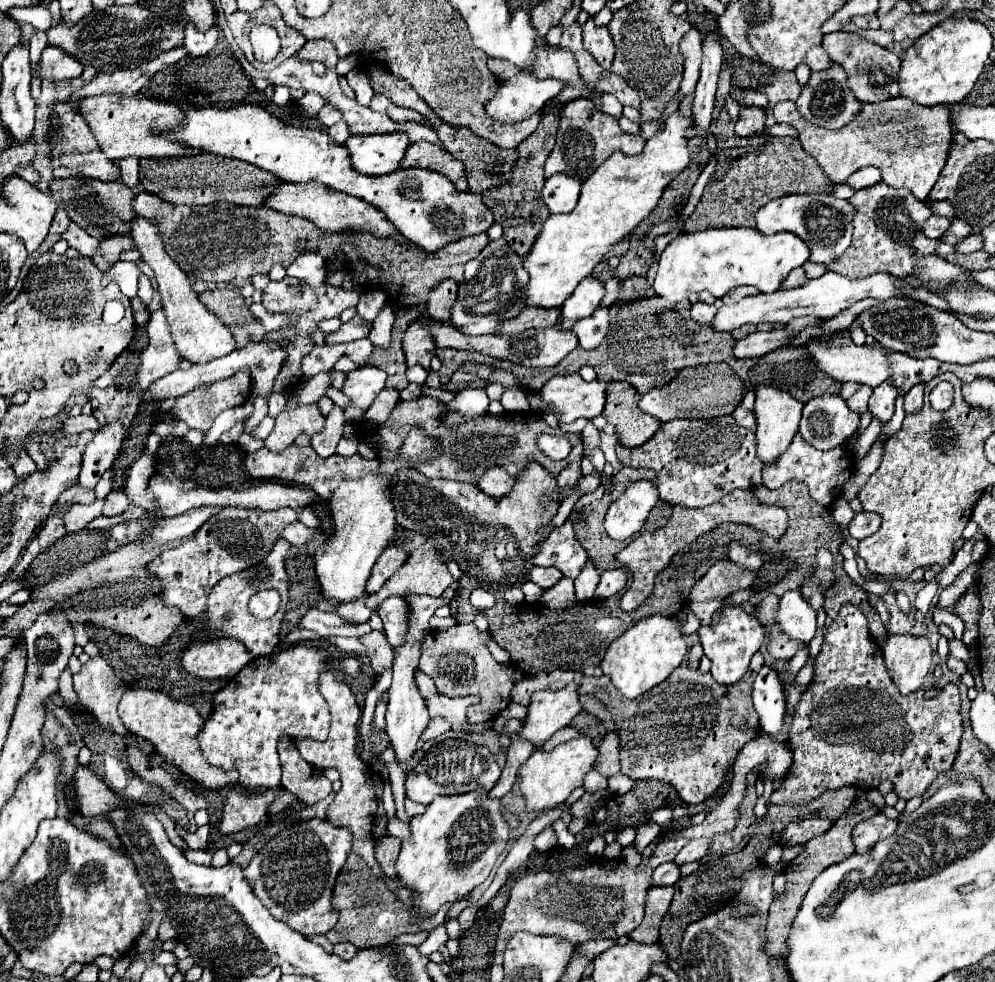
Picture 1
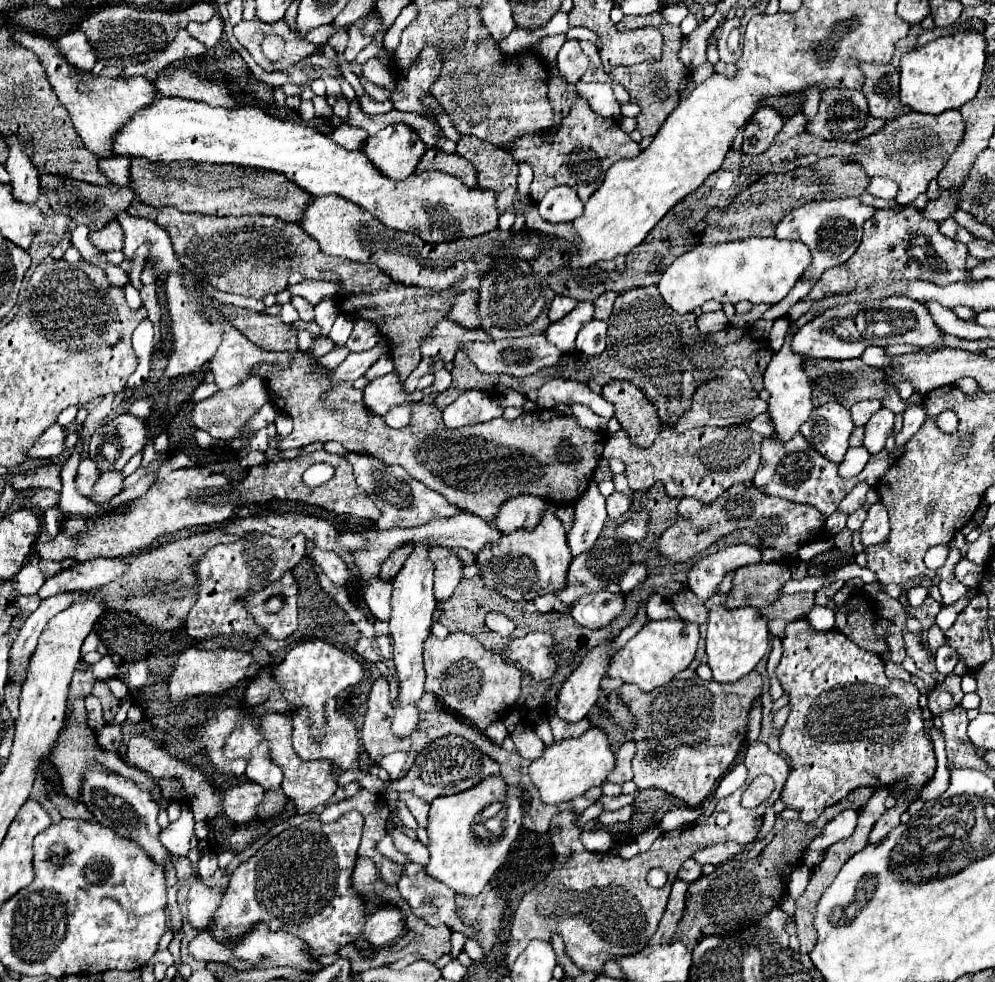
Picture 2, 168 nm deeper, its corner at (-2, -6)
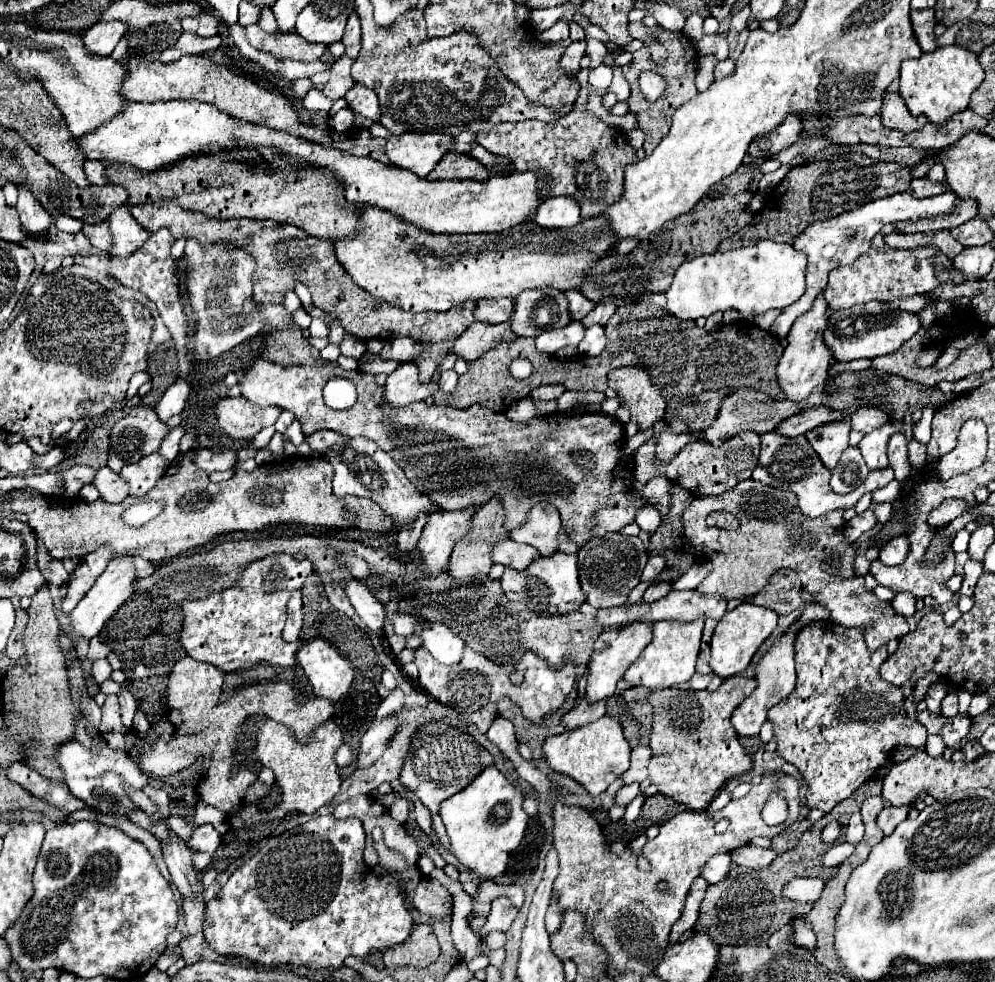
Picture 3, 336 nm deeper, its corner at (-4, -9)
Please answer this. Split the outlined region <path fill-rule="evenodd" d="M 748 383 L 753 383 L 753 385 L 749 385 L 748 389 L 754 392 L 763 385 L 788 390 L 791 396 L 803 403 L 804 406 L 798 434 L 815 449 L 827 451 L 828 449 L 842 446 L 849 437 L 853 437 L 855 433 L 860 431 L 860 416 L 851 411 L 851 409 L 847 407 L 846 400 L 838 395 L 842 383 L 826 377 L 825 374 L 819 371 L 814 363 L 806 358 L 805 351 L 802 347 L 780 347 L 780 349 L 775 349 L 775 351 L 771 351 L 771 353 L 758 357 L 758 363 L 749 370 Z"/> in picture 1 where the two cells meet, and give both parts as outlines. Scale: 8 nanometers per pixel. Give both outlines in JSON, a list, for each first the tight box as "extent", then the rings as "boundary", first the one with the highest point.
[{"extent":[748,347,842,403],"boundary":[[[780,347],[771,353],[758,357],[758,363],[755,364],[748,373],[748,389],[757,391],[760,386],[775,386],[782,390],[788,390],[789,394],[801,403],[819,397],[825,394],[839,394],[842,383],[826,377],[811,360],[808,360],[802,347]]]},{"extent":[798,394,860,451],"boundary":[[[838,394],[819,395],[804,403],[798,434],[809,445],[827,451],[844,445],[860,431],[860,416]]]}]

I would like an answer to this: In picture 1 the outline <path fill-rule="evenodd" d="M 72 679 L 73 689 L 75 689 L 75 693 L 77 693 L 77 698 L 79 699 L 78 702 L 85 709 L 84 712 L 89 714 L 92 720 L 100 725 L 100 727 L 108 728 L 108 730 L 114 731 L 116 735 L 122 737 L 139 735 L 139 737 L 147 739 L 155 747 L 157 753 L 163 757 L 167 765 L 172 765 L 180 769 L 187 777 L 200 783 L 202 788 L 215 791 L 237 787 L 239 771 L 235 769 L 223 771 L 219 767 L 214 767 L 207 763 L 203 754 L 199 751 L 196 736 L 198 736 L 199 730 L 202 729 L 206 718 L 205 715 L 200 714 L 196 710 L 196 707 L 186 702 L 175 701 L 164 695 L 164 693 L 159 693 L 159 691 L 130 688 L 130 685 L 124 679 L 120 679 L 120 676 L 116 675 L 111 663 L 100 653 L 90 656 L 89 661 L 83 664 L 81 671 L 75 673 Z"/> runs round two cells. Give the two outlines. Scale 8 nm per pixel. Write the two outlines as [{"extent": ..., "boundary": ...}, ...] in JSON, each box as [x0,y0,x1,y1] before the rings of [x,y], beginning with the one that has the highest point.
[{"extent":[72,653,132,737],"boundary":[[[100,653],[90,656],[89,661],[83,664],[81,671],[75,673],[72,676],[73,689],[77,693],[78,702],[81,707],[85,709],[84,712],[90,715],[92,720],[102,728],[108,728],[110,731],[114,731],[116,735],[122,737],[132,736],[132,732],[125,727],[125,724],[121,722],[118,715],[118,706],[123,698],[124,692],[127,692],[130,685],[120,679],[120,676],[116,675],[115,670],[103,655]]]},{"extent":[118,688,239,791],"boundary":[[[129,688],[127,692],[124,692],[119,703],[118,715],[129,732],[151,742],[167,765],[180,769],[187,777],[200,783],[202,788],[215,791],[237,787],[239,771],[235,769],[223,771],[219,767],[214,767],[207,763],[199,751],[196,736],[206,718],[196,710],[196,707],[186,702],[175,701],[159,691]]]}]

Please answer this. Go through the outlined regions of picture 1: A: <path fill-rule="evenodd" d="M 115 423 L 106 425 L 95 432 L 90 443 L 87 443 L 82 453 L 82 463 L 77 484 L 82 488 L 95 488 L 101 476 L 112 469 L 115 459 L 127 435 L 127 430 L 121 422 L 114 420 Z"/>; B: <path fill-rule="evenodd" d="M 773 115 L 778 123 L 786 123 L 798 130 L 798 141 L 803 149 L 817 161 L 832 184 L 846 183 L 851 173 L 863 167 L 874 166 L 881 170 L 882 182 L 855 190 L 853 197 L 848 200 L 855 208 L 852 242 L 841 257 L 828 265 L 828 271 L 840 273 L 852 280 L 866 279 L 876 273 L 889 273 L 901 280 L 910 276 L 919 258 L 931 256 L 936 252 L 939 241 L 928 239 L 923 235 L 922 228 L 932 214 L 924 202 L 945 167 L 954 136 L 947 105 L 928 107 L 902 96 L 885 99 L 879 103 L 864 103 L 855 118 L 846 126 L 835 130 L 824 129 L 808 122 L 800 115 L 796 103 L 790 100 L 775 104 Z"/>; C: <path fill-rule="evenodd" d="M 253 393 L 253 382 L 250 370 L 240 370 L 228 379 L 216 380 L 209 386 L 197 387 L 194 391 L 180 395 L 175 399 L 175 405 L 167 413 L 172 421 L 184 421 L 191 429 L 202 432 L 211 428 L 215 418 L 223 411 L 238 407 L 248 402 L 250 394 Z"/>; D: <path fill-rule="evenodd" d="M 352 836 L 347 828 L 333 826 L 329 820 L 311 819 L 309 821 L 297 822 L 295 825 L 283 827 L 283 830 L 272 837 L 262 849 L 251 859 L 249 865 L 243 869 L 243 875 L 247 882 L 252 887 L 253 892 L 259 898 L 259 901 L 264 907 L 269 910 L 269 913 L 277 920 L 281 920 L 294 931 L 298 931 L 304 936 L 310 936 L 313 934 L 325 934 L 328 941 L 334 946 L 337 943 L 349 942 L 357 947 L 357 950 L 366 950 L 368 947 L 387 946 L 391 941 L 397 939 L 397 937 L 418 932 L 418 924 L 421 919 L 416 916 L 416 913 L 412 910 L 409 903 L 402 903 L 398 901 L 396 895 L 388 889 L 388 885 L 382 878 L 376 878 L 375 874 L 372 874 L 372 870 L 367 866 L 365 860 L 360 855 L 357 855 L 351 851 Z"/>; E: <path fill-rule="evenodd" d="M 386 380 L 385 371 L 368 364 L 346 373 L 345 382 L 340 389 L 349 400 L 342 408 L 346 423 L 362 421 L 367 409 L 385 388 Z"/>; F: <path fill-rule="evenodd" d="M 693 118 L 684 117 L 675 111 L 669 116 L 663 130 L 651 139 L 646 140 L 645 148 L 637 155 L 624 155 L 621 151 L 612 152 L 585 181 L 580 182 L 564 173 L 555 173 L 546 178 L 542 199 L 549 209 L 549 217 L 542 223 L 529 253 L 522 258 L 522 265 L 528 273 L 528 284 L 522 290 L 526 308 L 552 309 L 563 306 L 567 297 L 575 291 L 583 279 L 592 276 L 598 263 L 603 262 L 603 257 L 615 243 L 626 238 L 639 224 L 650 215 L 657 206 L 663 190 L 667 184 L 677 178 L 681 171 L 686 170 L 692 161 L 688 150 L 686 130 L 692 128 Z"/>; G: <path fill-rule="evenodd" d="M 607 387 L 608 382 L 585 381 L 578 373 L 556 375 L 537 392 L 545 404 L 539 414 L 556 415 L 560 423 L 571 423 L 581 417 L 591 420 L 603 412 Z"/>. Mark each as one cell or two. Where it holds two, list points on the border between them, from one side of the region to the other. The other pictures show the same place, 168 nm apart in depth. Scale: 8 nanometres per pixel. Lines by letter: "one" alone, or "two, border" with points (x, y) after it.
A: one
B: two, border (882, 182), (894, 187), (905, 187), (917, 199), (924, 201)
C: one
D: two, border (351, 851), (336, 874), (332, 886), (331, 903), (337, 914), (336, 923), (324, 933)
E: one
F: two, border (582, 182), (581, 192), (576, 205), (568, 212), (550, 214)
G: one

